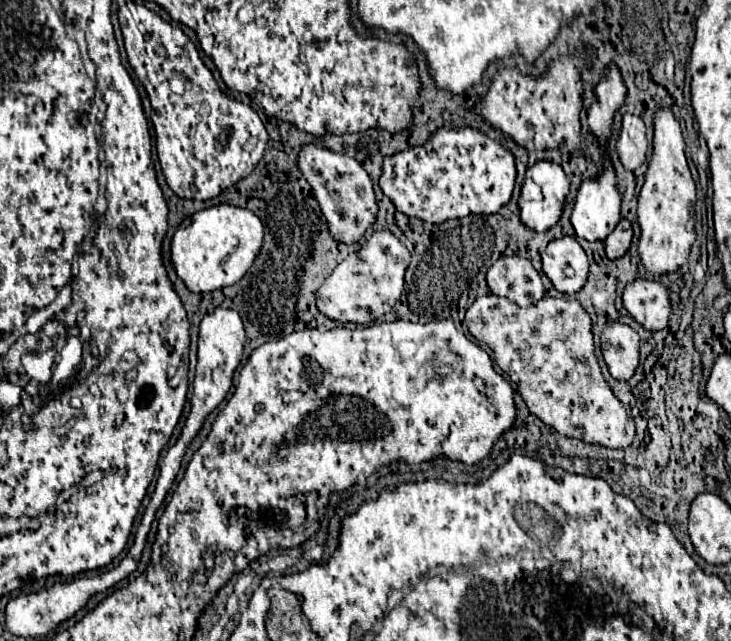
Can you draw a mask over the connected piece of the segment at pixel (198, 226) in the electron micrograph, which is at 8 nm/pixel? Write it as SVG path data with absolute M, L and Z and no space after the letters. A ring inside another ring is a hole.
M219 204L195 212L187 224L177 228L171 242L171 256L177 276L191 292L213 292L239 282L253 266L259 246L263 246L263 222L259 216L247 208Z

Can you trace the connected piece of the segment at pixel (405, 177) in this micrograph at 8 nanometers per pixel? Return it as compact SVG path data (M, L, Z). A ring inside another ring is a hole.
M439 128L423 146L413 146L409 150L387 156L383 162L379 186L399 212L421 218L423 222L443 224L449 218L463 218L467 214L497 214L511 200L515 176L517 176L515 158L511 150L501 146L497 140L485 136L475 128L461 130Z

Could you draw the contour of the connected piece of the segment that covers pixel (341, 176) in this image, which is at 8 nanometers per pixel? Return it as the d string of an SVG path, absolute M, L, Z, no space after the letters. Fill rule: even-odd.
M305 144L301 146L297 154L297 166L305 180L311 184L321 210L327 218L329 230L335 240L353 244L359 240L359 236L373 224L375 214L377 214L377 202L375 202L375 192L371 178L363 170L363 166L345 154L331 152L327 148L315 146L315 144Z

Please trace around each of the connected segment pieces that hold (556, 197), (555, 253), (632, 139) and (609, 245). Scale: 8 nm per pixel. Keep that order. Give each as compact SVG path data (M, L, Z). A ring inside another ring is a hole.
M541 160L529 168L529 174L535 174L535 178L537 178L537 166L539 166L539 178L545 178L545 182L539 182L543 200L541 202L519 200L519 210L521 210L521 222L525 226L537 232L545 232L551 226L555 226L561 218L563 202L569 192L569 180L563 168L549 160Z
M563 236L559 240L551 240L541 256L543 272L559 292L575 294L583 288L589 272L589 260L575 238Z
M632 114L623 116L623 128L619 134L617 152L625 170L635 170L645 162L647 154L647 136L641 117Z
M621 220L619 226L607 236L605 240L605 252L607 252L607 258L615 260L615 258L621 258L629 246L631 246L631 240L633 240L633 228L631 228L631 222L629 220Z

